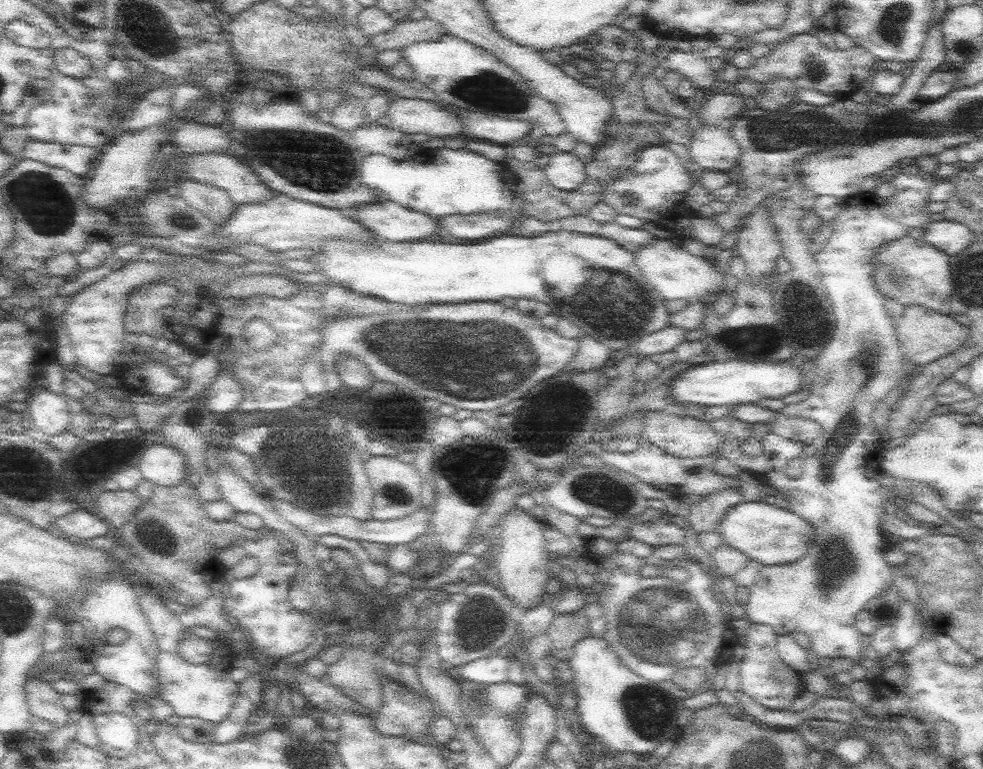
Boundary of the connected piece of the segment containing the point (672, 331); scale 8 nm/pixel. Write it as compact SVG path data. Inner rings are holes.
M668 324L662 330L646 335L639 341L628 345L628 348L622 351L622 355L638 354L638 356L650 357L654 354L675 350L682 341L686 340L685 333L686 330Z

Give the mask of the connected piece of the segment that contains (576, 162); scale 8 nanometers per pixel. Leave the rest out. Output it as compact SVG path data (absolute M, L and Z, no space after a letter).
M574 151L556 153L549 156L549 163L545 166L548 180L557 189L574 191L580 188L587 177L587 164L576 157Z

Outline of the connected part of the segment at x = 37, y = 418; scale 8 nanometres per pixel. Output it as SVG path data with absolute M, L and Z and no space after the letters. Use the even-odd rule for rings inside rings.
M48 388L35 391L28 400L34 433L45 439L66 431L70 426L71 408L65 393L53 393Z

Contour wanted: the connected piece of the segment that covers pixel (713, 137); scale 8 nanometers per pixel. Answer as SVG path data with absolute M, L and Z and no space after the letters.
M730 122L718 126L700 126L693 132L689 160L696 161L702 170L719 170L738 177L740 171L740 143L734 139Z

